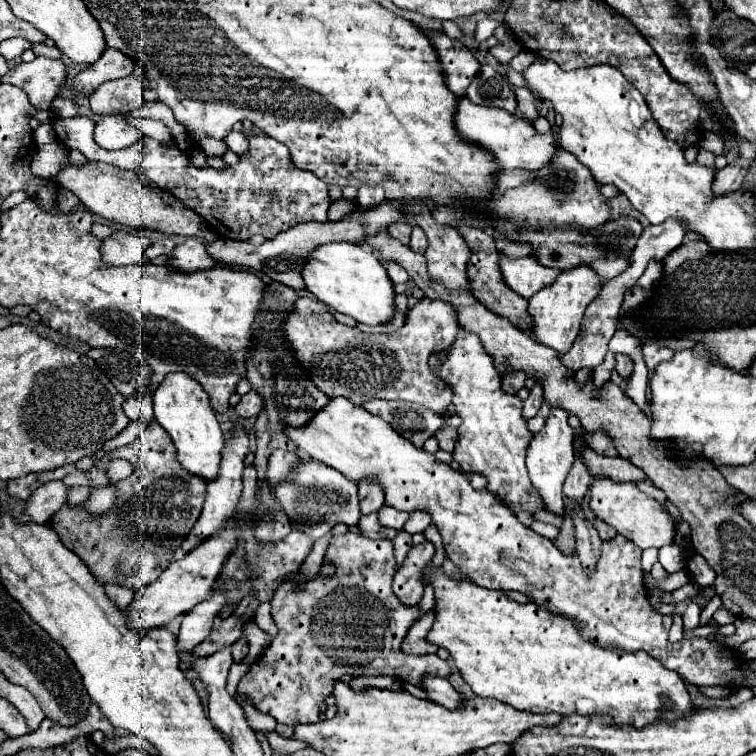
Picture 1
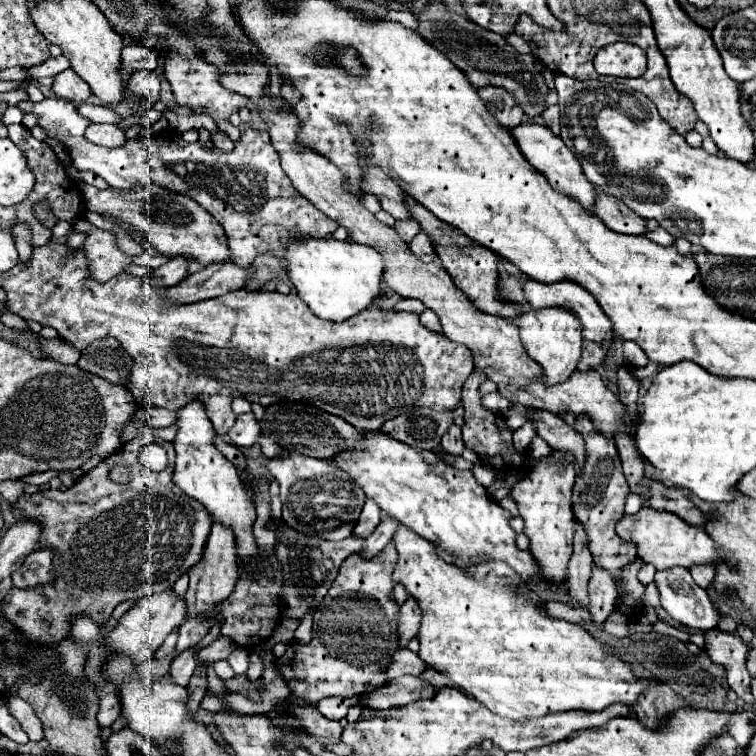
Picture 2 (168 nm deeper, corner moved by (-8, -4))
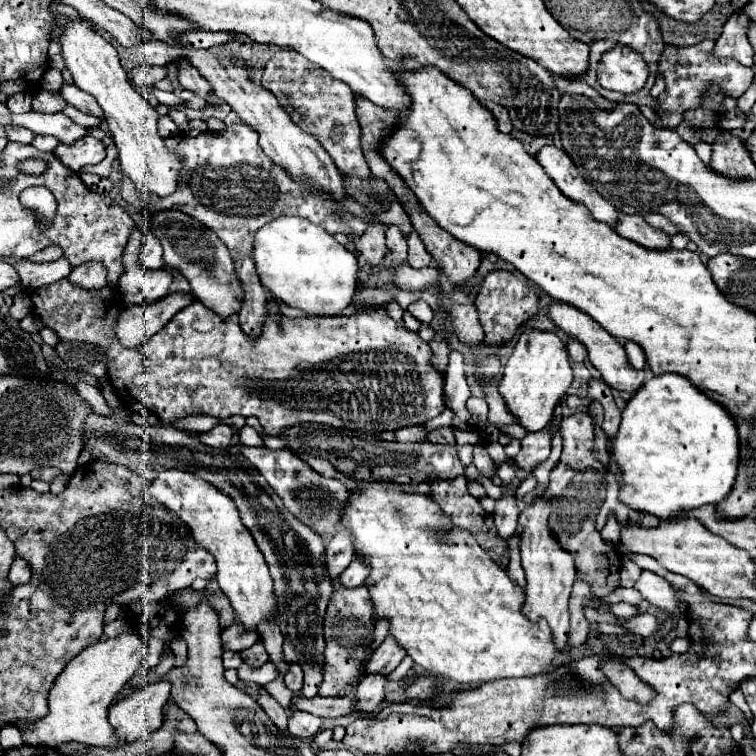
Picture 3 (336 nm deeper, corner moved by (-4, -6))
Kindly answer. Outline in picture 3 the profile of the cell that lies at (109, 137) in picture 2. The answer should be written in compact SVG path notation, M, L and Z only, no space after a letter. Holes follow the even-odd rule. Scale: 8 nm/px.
M86 135L82 139L78 139L78 143L74 143L74 147L66 147L60 143L54 153L66 167L70 167L72 171L80 171L86 165L100 163L106 157L106 147L100 139Z

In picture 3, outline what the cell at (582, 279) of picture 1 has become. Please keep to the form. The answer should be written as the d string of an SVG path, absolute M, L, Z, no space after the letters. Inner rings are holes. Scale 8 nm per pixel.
M526 329L510 355L498 391L506 399L510 411L528 431L540 431L548 425L554 407L564 399L572 385L572 367L564 341L554 331Z

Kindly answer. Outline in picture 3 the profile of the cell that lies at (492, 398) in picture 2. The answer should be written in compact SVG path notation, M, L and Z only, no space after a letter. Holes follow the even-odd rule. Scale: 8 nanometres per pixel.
M446 408L438 417L428 420L425 423L428 432L443 426L452 426L454 420L454 413L449 408Z

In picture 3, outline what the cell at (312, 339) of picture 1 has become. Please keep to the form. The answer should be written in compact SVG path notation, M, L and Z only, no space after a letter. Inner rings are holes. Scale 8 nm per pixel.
M68 279L44 285L30 293L34 311L42 323L54 329L60 341L84 341L106 347L110 355L110 381L122 399L130 393L144 407L156 413L162 421L174 421L184 415L212 415L220 421L232 415L254 415L260 419L264 431L276 437L278 431L296 423L322 423L330 427L350 429L360 435L380 435L382 431L394 431L414 423L426 423L438 417L444 409L444 377L432 365L432 349L424 343L416 331L410 331L404 321L396 323L382 309L356 313L350 317L286 317L266 313L262 333L258 337L246 335L238 323L238 315L222 317L210 311L204 303L194 301L168 321L168 325L154 333L144 345L134 349L122 347L116 337L116 323L124 309L124 299L116 287L84 289L72 285ZM210 317L212 329L198 331L194 321Z

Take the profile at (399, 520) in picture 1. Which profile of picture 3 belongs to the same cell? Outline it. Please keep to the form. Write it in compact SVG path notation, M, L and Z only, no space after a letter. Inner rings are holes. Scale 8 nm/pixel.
M358 555L352 559L352 563L342 571L340 575L340 581L346 585L346 587L358 587L366 581L366 577L370 575L370 567L366 565L366 561Z

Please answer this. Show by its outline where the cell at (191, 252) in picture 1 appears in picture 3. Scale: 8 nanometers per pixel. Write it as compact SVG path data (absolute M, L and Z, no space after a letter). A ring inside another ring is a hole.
M136 229L134 233L130 233L130 241L123 252L122 260L126 272L118 281L124 299L134 305L150 303L164 297L172 283L172 275L166 269L144 271L140 263L136 263L140 257L140 247L142 247L142 233Z

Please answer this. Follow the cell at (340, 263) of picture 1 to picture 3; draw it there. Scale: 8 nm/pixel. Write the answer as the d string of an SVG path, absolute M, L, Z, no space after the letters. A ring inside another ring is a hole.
M278 217L272 223L264 225L254 239L254 263L262 285L280 301L290 307L302 309L310 315L340 315L350 303L358 287L358 257L354 251L336 243L336 239L322 231L322 227L312 225L308 219L298 217Z

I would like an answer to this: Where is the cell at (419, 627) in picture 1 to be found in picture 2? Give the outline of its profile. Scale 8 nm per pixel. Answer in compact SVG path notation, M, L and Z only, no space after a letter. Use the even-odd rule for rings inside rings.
M398 649L392 659L390 665L386 669L386 675L422 675L422 671L426 669L426 663L412 653L410 649Z

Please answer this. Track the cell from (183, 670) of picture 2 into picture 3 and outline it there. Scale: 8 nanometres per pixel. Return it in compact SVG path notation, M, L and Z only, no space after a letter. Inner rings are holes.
M158 681L138 689L134 695L110 707L110 725L128 743L148 737L162 727L162 709L170 697L170 683Z

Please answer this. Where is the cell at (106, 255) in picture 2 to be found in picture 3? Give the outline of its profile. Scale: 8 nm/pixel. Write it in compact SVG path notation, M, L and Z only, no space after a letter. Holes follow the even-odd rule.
M88 261L74 267L68 279L78 287L88 287L88 289L102 289L108 283L106 267L98 261Z

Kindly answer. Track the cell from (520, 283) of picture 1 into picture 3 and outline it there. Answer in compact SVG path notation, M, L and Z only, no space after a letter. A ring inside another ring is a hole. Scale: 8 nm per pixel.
M552 301L552 303L548 305L548 317L550 317L550 321L552 321L558 329L562 329L570 339L580 341L580 343L588 349L588 355L590 355L592 365L600 371L602 379L604 379L610 387L614 387L614 389L618 389L618 391L628 391L628 393L634 393L636 389L642 387L642 383L644 383L644 379L646 379L644 371L636 371L636 369L628 363L623 345L615 347L617 344L619 346L619 343L615 343L614 337L612 337L602 325L598 325L590 315L578 311L576 307L572 307L572 305L564 303L564 301Z

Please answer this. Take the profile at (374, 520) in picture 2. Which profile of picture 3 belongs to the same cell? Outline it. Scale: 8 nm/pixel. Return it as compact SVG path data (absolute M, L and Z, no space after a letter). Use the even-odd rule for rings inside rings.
M342 529L334 537L326 539L326 565L330 577L338 577L350 565L352 557L354 557L354 541L350 537L350 531Z

